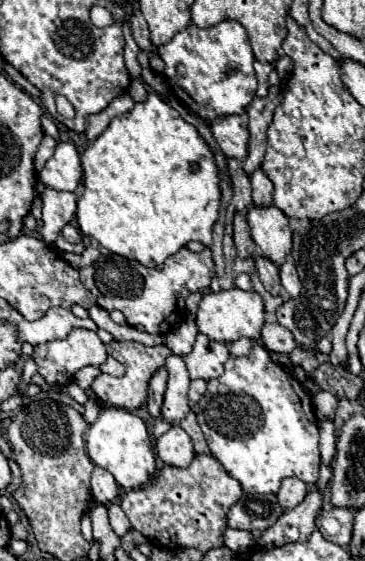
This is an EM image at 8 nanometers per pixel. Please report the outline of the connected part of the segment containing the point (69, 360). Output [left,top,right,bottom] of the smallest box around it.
[33,328,107,386]

